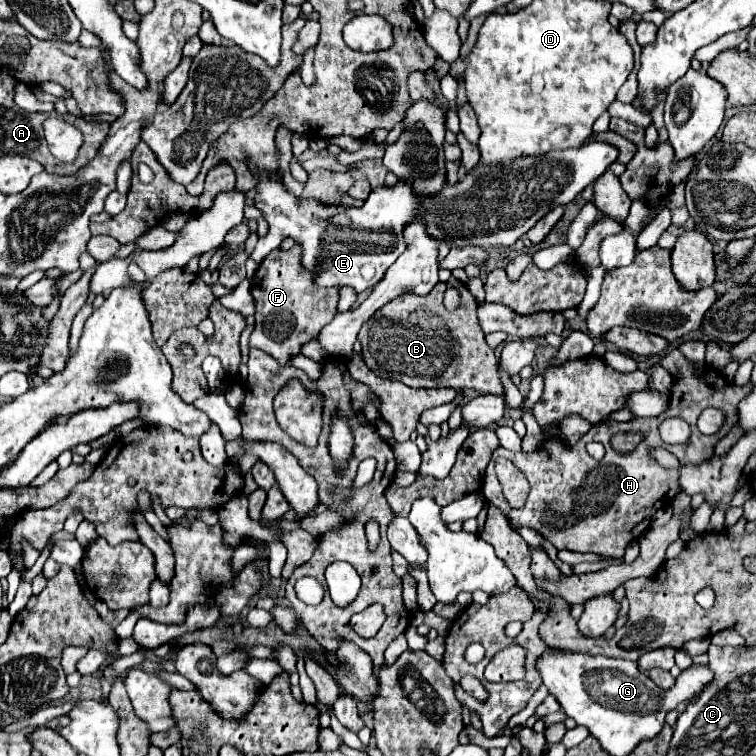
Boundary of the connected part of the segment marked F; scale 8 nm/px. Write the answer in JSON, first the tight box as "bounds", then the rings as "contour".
{"bounds":[250,245,340,365],"contour":[[[294,245],[288,251],[274,249],[260,263],[256,275],[252,277],[252,297],[256,301],[256,315],[254,315],[256,325],[254,325],[254,333],[250,337],[250,347],[266,351],[268,355],[272,355],[274,359],[278,359],[284,365],[284,363],[288,363],[288,357],[300,353],[302,343],[314,339],[318,335],[318,331],[338,315],[336,307],[338,307],[338,299],[340,299],[340,287],[316,285],[316,273],[302,265],[302,247]]]}

